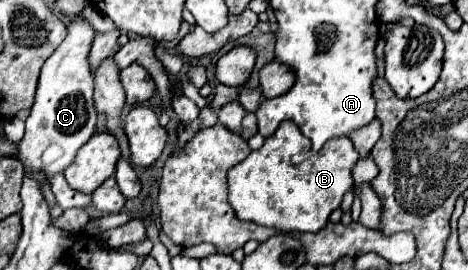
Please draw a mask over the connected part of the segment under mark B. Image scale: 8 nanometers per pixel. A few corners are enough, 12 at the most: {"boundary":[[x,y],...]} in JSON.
{"boundary":[[285,120],[229,170],[239,220],[319,232],[353,190],[349,138]]}

